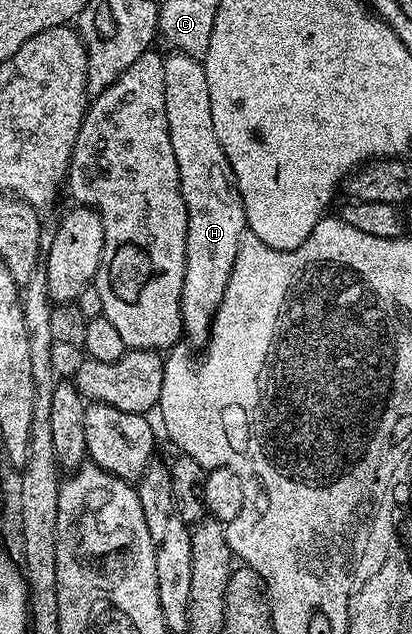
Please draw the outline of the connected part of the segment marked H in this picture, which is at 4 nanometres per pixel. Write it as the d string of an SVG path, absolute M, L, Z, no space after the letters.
M176 52L166 53L164 60L163 92L167 104L167 128L171 136L171 152L175 152L175 164L179 164L181 195L187 204L187 260L181 293L181 328L184 341L190 347L201 348L208 343L209 333L213 331L213 318L223 300L223 292L227 292L227 280L231 280L235 256L247 227L243 200L233 178L233 169L219 144L219 136L215 136L215 124L211 124L211 92L207 92L204 65L196 58Z

